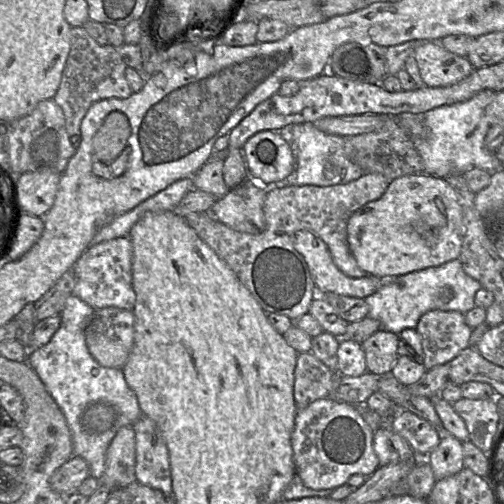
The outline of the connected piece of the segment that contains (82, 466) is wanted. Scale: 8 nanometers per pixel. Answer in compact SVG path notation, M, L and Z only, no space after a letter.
M72 456L52 474L50 486L55 492L67 497L77 492L88 476L88 463L80 456Z

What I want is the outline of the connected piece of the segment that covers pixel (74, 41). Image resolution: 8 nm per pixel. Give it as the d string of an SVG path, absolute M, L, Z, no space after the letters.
M83 27L71 28L70 52L53 99L63 110L66 131L74 149L80 146L81 123L92 104L109 98L127 99L132 95L125 77L126 68L116 48L109 44L100 46Z

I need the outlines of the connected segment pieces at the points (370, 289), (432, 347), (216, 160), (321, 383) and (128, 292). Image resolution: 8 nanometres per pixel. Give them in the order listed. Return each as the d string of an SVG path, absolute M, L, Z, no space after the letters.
M307 230L295 233L294 247L304 257L311 278L320 292L364 299L383 285L379 277L371 274L362 278L346 276L335 265L327 245Z
M431 310L421 316L415 329L421 338L422 364L427 371L448 363L470 347L473 329L466 324L464 315L458 311Z
M214 151L214 154L211 156L209 161L193 177L187 177L193 179L195 189L210 193L213 196L215 196L217 199L224 197L229 192L229 188L227 187L223 179L224 158L225 158L225 152Z
M312 353L298 354L294 369L293 396L298 410L319 399L330 399L339 374L332 372Z
M120 237L89 246L73 265L76 284L72 295L94 310L116 307L132 311L136 294L132 285L133 247L129 237Z

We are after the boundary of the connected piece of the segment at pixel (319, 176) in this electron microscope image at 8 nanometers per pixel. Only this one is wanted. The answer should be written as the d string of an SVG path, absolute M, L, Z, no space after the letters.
M313 124L291 125L282 129L280 133L288 137L295 156L295 170L292 172L292 183L295 186L342 185L365 175L363 170L345 153L345 138L347 137L325 134Z

